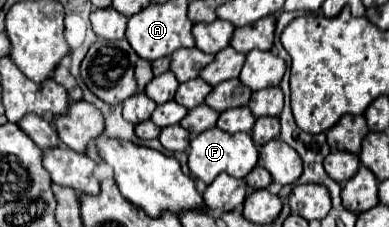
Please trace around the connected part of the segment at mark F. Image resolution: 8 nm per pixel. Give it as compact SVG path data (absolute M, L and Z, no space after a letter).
M219 127L207 129L191 139L191 151L189 151L189 169L195 179L201 179L205 185L209 185L219 173L227 173L231 177L243 179L255 165L257 165L257 147L249 133L237 133L229 135L221 131Z

